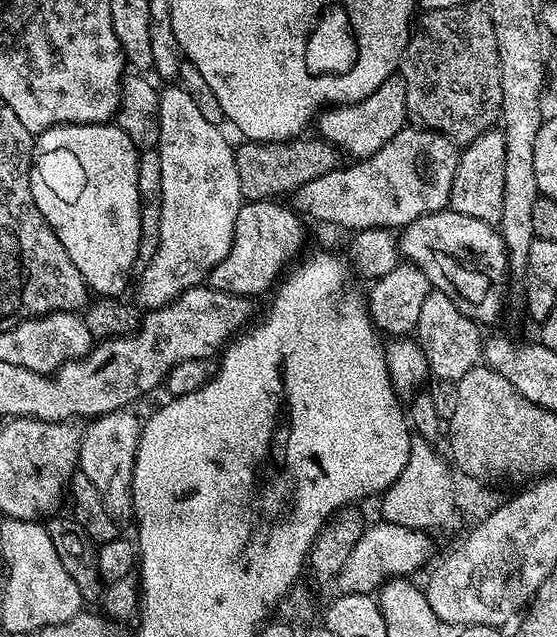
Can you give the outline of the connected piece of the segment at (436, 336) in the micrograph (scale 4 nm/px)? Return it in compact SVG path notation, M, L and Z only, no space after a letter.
M434 289L426 297L422 310L418 312L418 325L414 335L428 358L429 372L440 379L455 381L481 362L480 330L482 327L477 320L463 315L458 305L454 305L450 297L446 297L446 293Z

